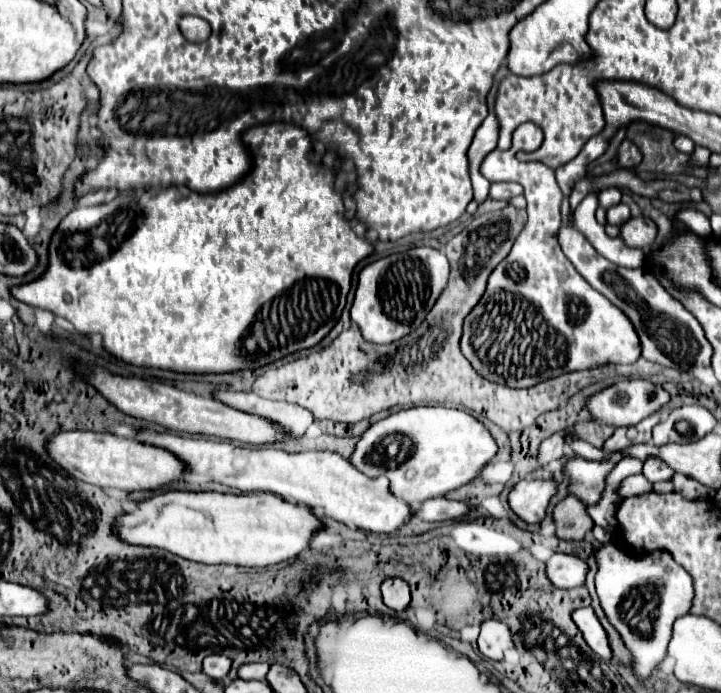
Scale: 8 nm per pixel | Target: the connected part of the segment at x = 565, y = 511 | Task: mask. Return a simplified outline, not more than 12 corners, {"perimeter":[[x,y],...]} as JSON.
{"perimeter":[[567,496],[553,516],[555,534],[581,540],[595,526],[579,498]]}

